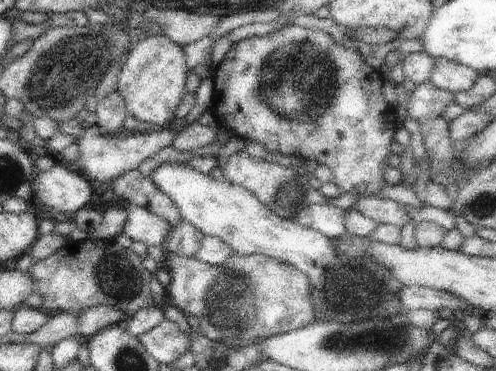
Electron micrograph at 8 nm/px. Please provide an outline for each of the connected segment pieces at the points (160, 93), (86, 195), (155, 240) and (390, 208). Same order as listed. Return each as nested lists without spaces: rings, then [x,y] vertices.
[[[158,33],[157,35],[148,35],[143,37],[132,50],[127,53],[125,61],[120,65],[118,77],[117,92],[122,94],[128,115],[136,118],[139,122],[150,124],[170,124],[176,119],[176,108],[182,102],[182,94],[184,94],[184,80],[186,80],[186,58],[184,58],[184,50],[178,46],[178,42],[172,42],[166,35]]]
[[[56,165],[46,171],[38,168],[32,182],[32,193],[32,207],[40,204],[58,218],[70,217],[92,200],[90,182],[80,174]]]
[[[130,205],[126,216],[126,224],[122,234],[130,236],[133,241],[140,241],[146,246],[162,246],[171,229],[170,224],[146,208]]]
[[[362,196],[351,210],[358,210],[360,214],[369,217],[371,220],[381,224],[390,224],[399,229],[404,224],[414,223],[404,206],[394,200],[377,198],[373,196]]]

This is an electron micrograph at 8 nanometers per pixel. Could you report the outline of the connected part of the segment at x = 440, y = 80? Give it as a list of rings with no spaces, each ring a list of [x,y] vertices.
[[[438,58],[431,73],[430,82],[434,87],[454,94],[470,90],[474,82],[478,80],[479,74],[476,70]]]

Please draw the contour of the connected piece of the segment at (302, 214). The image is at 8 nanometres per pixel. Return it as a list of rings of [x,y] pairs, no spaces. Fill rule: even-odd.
[[[318,204],[296,212],[289,220],[306,224],[308,228],[314,228],[316,232],[320,232],[325,236],[338,238],[347,234],[344,216],[346,216],[346,210],[342,210],[342,208],[329,204]]]

